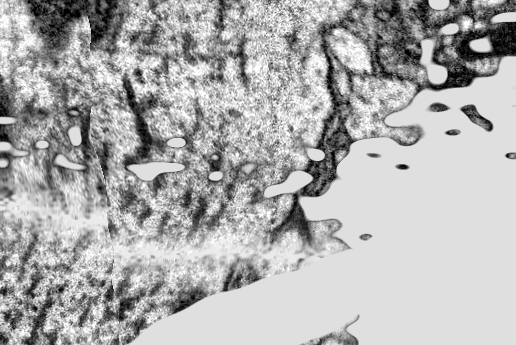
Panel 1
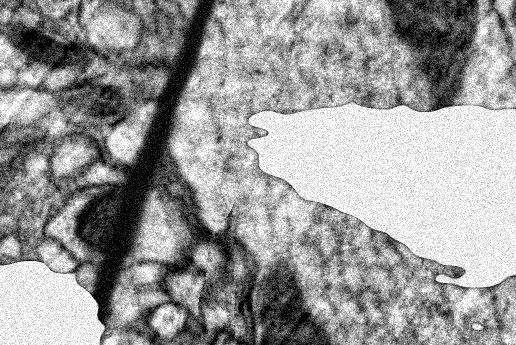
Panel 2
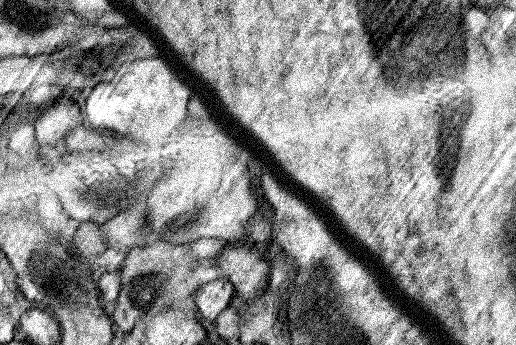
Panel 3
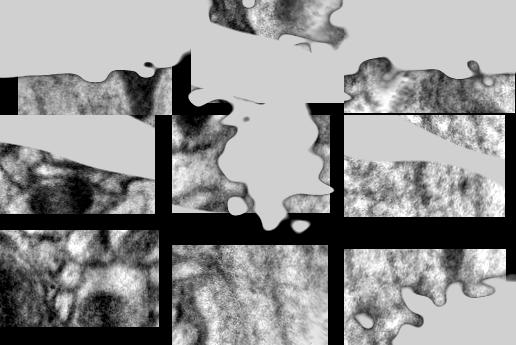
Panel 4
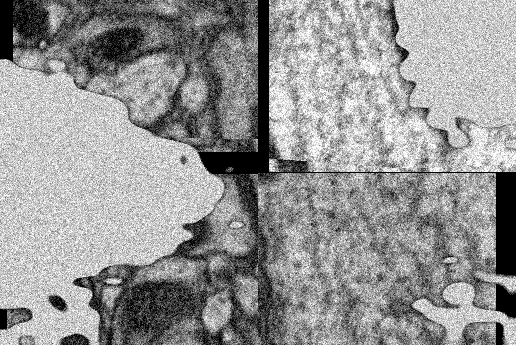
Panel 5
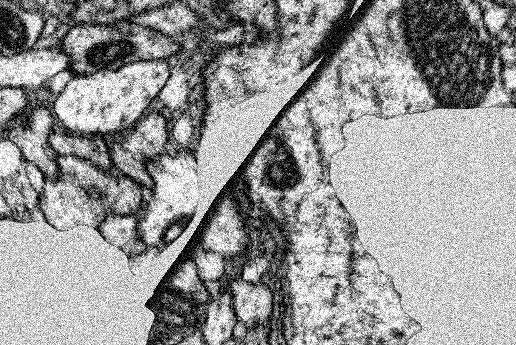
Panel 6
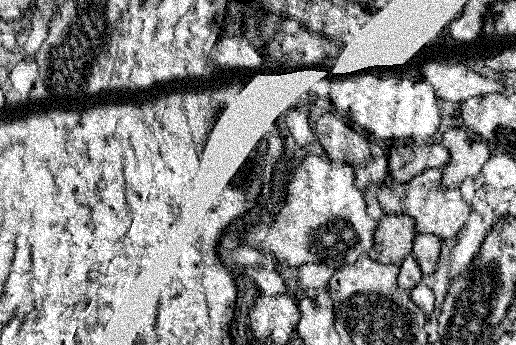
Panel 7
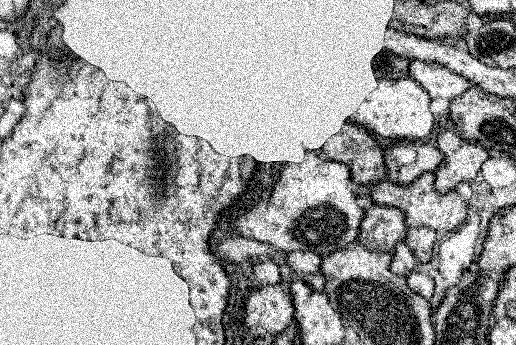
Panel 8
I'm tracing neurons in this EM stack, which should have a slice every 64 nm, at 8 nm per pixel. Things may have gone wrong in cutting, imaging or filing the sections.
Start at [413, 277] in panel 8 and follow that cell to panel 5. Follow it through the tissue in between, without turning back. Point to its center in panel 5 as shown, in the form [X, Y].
[113, 293]

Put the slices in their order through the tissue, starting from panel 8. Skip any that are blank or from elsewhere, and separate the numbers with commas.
8, 7, 6, 5, 4, 3, 2, 1

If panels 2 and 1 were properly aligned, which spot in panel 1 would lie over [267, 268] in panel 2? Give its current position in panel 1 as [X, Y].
[212, 275]

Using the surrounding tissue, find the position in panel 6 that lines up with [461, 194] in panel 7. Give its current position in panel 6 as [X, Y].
[49, 189]

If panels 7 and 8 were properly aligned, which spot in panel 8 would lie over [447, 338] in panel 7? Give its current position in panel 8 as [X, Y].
[446, 326]

